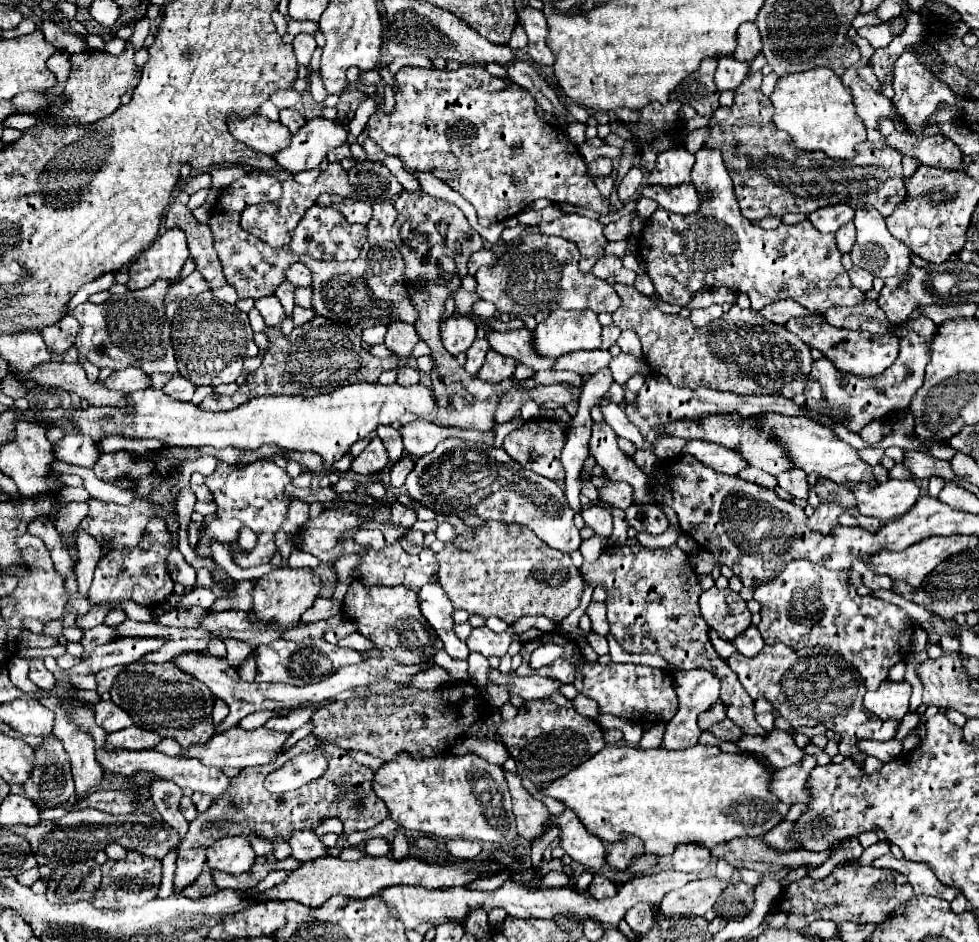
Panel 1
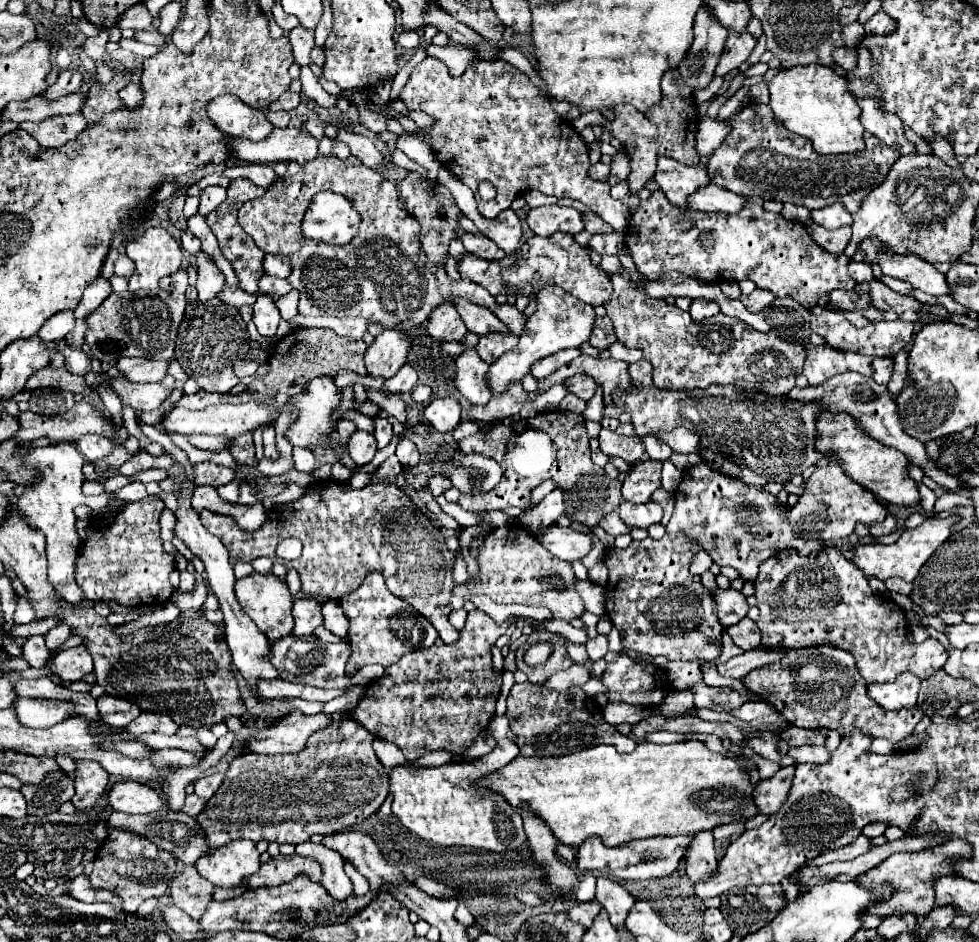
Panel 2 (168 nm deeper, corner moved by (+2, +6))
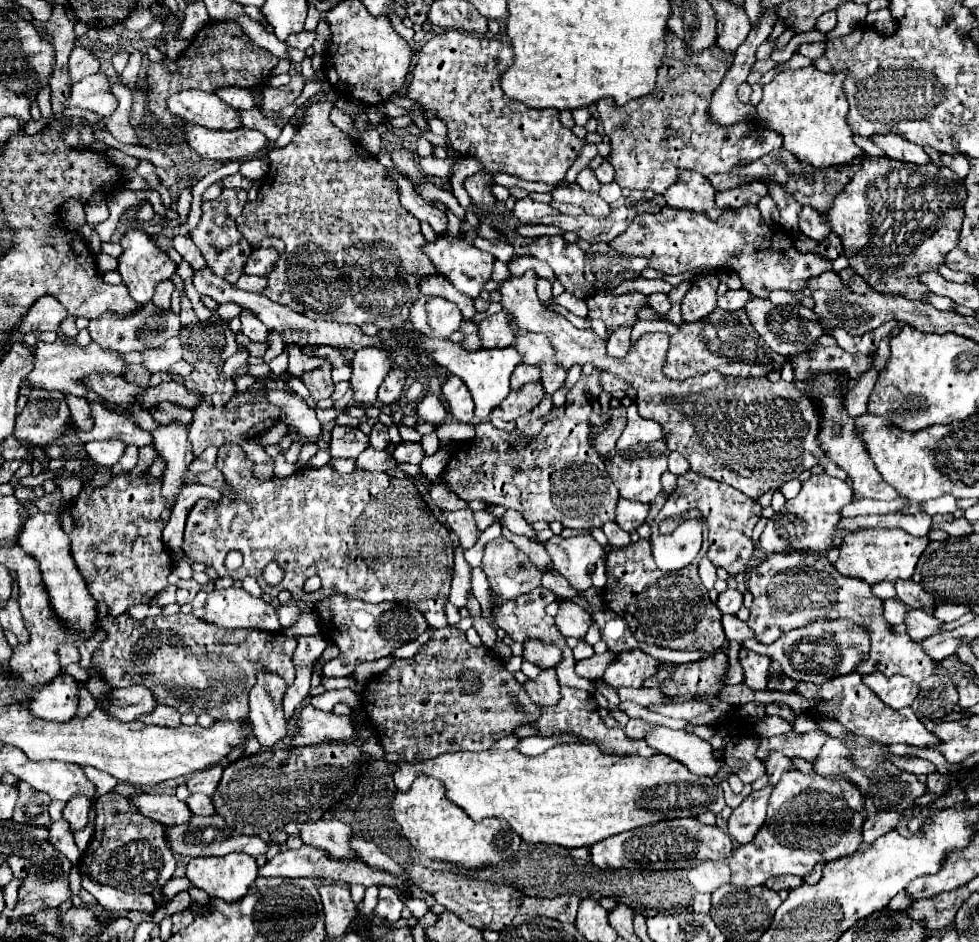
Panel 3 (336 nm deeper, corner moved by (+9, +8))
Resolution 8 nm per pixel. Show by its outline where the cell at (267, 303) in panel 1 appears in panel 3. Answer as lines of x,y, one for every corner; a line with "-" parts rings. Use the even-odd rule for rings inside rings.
242,310
240,314
240,322
242,322
242,334
248,336
250,342
264,342
266,336
268,336
268,328
262,326
262,322
252,314
252,312
246,312

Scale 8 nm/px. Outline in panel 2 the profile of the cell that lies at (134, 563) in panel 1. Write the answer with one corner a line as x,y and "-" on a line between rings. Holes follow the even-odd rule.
149,496
119,510
115,524
105,534
95,532
77,558
77,584
85,598
117,600
125,606
163,604
173,596
169,574
175,570
175,560
163,550
159,536
159,516
165,504

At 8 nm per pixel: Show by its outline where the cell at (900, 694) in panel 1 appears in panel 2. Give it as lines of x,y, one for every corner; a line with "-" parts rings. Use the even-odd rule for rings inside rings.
899,674
895,682
885,684
869,684
869,698
873,698
883,710
899,710
903,706
911,708
917,704
919,678
915,674

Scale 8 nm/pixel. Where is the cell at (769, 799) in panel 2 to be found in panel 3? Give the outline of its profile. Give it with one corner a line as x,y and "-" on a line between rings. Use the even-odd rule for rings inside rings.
768,784
761,790
752,791
738,808
734,808
732,816
728,818
728,832
738,844
748,844
764,824
766,804
773,788
774,786

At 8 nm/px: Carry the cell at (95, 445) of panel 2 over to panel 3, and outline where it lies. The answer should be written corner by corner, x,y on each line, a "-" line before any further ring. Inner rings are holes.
102,440
102,442
88,442
84,448
90,460
96,462
98,466
114,466
122,458
126,444
122,444
122,440

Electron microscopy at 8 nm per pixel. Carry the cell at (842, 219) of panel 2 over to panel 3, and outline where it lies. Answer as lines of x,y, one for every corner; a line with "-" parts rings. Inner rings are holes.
802,206
800,214
798,214
798,228
804,236
808,236
816,242
822,242
830,234
830,228
824,222
822,212
816,212
814,208
806,208
806,206

